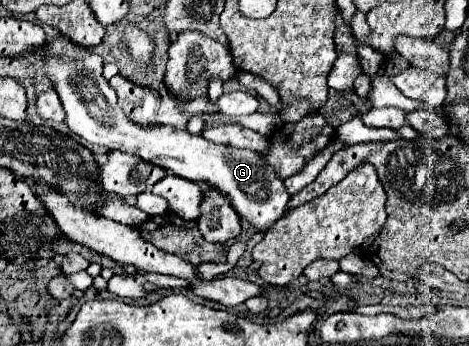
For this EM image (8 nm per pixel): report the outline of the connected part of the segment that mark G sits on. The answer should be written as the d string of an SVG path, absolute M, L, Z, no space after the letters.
M58 36L54 42L44 46L42 56L46 62L46 74L64 102L66 122L74 134L90 144L140 156L144 162L170 170L180 178L204 182L216 188L220 194L230 198L234 210L244 214L258 232L266 232L282 218L290 194L284 188L284 180L268 162L262 160L260 154L246 148L240 150L234 146L214 144L204 136L190 134L188 130L172 126L140 126L132 122L122 108L118 108L116 94L108 86L108 80L102 78L102 58L68 42L64 36Z

